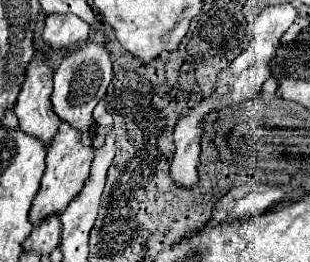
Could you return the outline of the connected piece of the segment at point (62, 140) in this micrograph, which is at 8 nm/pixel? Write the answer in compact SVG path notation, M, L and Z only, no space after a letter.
M61 123L57 129L57 135L49 147L47 153L47 169L45 175L41 179L41 187L39 193L33 201L29 219L31 223L39 223L41 219L59 213L61 209L65 209L69 205L69 201L83 189L85 179L89 177L89 169L91 169L91 161L93 161L93 147L87 147L81 143L81 131L77 131L73 125L69 123Z

